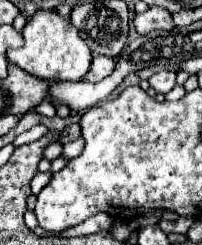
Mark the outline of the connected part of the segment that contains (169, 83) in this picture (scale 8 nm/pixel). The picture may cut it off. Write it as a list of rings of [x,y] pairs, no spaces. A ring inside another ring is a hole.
[[[160,71],[160,73],[154,73],[150,79],[150,87],[158,93],[168,93],[174,85],[176,85],[176,73],[170,73],[170,71]]]

